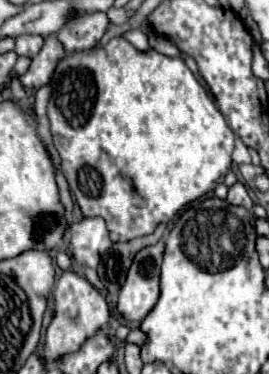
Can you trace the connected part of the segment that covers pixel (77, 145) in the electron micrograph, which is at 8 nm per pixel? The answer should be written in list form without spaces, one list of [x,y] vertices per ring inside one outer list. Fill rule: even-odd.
[[[114,37],[100,49],[76,51],[76,53],[68,55],[66,59],[62,59],[58,63],[58,67],[52,75],[52,97],[50,97],[50,103],[48,103],[48,119],[50,119],[50,131],[52,131],[54,147],[58,149],[60,159],[62,159],[60,161],[60,171],[64,173],[64,177],[70,185],[70,193],[76,197],[84,217],[102,217],[106,221],[106,227],[110,231],[110,239],[114,243],[120,243],[120,241],[124,243],[124,241],[130,241],[130,239],[136,239],[136,237],[142,237],[142,235],[150,235],[160,223],[170,223],[184,205],[188,205],[194,199],[202,197],[204,193],[212,191],[230,169],[230,155],[232,155],[234,141],[236,141],[236,135],[228,127],[226,119],[222,117],[222,113],[218,111],[214,101],[208,97],[206,89],[196,81],[196,77],[192,75],[192,71],[186,67],[186,63],[182,59],[166,57],[166,55],[154,51],[154,49],[148,49],[148,51],[140,53],[124,37]],[[116,171],[118,171],[118,175],[122,175],[126,179],[132,179],[134,197],[118,197]]]

